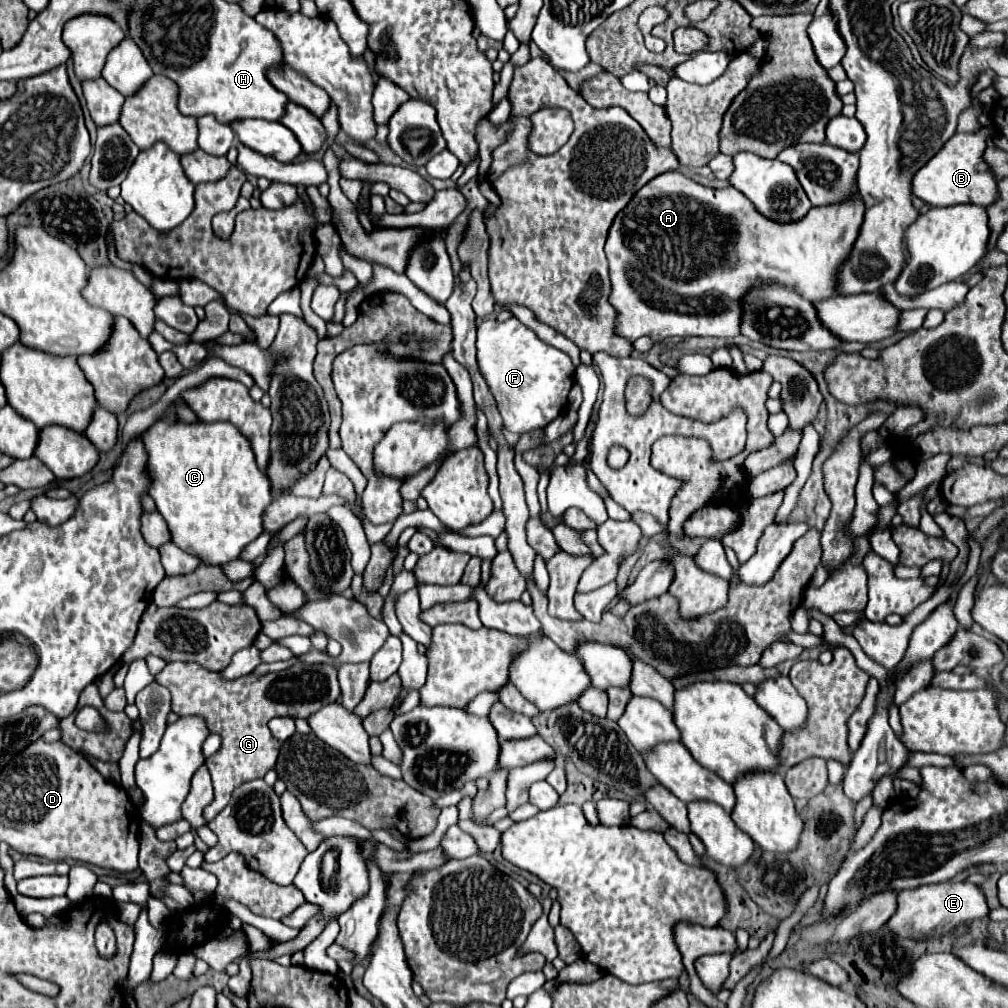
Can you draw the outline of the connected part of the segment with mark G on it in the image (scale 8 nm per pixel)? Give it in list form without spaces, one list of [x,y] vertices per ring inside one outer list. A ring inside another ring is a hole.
[[[168,663],[156,681],[170,689],[172,711],[178,717],[202,715],[210,733],[222,737],[220,749],[206,759],[214,783],[214,801],[204,809],[204,819],[212,821],[230,801],[232,791],[254,779],[262,779],[276,765],[278,741],[268,729],[268,721],[274,717],[310,717],[328,703],[338,701],[340,685],[334,665],[294,665],[280,673],[268,675],[244,675],[234,681],[220,679],[218,673],[208,671],[196,663]]]

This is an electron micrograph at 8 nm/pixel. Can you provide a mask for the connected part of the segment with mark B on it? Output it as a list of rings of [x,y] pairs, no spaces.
[[[982,127],[974,135],[954,135],[916,175],[912,191],[916,197],[934,207],[948,207],[958,203],[974,203],[988,207],[998,201],[998,181],[992,167],[984,161],[986,141],[993,136],[993,127]]]

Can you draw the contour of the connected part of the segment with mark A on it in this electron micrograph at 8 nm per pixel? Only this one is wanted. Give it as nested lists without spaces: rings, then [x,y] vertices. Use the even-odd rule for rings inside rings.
[[[680,171],[674,173],[662,173],[658,177],[654,177],[652,181],[648,181],[632,199],[630,205],[626,205],[626,209],[622,209],[608,233],[608,241],[606,241],[606,257],[610,261],[610,279],[612,279],[612,297],[610,303],[616,307],[618,311],[618,335],[628,337],[630,341],[636,341],[642,335],[648,335],[652,341],[662,341],[666,337],[692,337],[692,335],[704,335],[704,337],[736,337],[740,335],[740,325],[742,325],[742,297],[746,297],[746,289],[750,289],[750,285],[754,285],[754,281],[778,281],[778,285],[790,285],[790,289],[794,289],[796,293],[800,293],[800,297],[806,297],[806,301],[814,303],[814,301],[822,301],[822,299],[830,299],[838,295],[838,275],[840,267],[844,265],[846,257],[850,257],[854,241],[860,233],[860,225],[864,221],[864,203],[860,197],[854,197],[852,201],[846,201],[844,205],[826,205],[822,209],[812,207],[810,213],[806,217],[802,217],[800,221],[790,221],[790,223],[776,223],[770,221],[768,217],[762,217],[762,213],[758,213],[758,209],[754,209],[754,205],[750,205],[750,199],[734,189],[710,189],[710,187],[702,187],[696,181],[684,177]]]

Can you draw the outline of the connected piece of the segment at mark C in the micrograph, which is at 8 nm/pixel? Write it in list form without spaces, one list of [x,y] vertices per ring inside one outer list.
[[[158,421],[156,425],[150,427],[150,431],[142,437],[142,441],[146,443],[146,451],[148,451],[148,469],[152,475],[152,485],[148,489],[148,495],[156,501],[158,511],[162,513],[162,517],[166,519],[170,531],[172,531],[172,541],[186,553],[198,557],[202,563],[208,565],[224,565],[228,561],[234,561],[240,557],[240,553],[244,551],[244,547],[248,543],[252,543],[256,537],[260,537],[260,533],[264,533],[264,511],[266,507],[274,501],[272,493],[270,493],[270,481],[266,481],[266,473],[262,473],[256,465],[256,457],[250,445],[250,439],[242,433],[238,433],[238,429],[234,429],[234,425],[230,423],[182,423],[178,421],[176,425],[166,425],[162,421]]]

